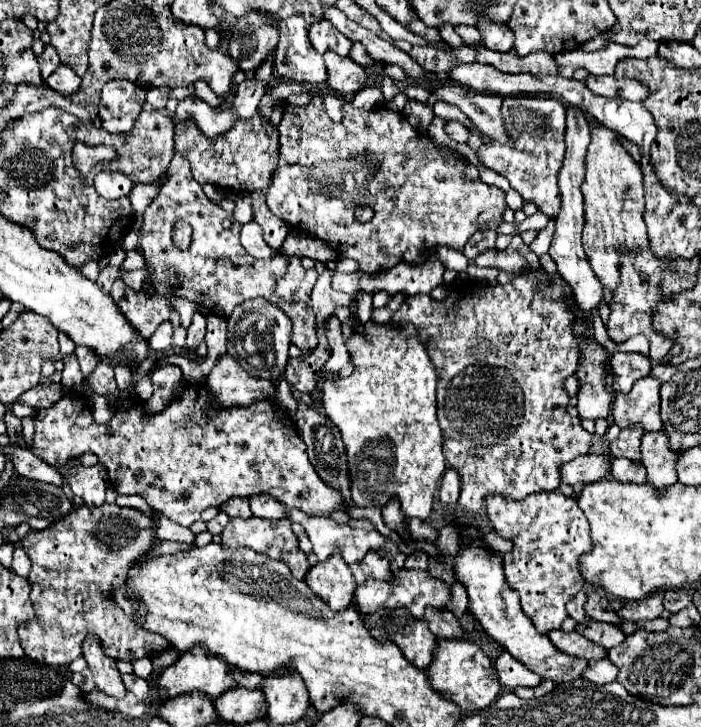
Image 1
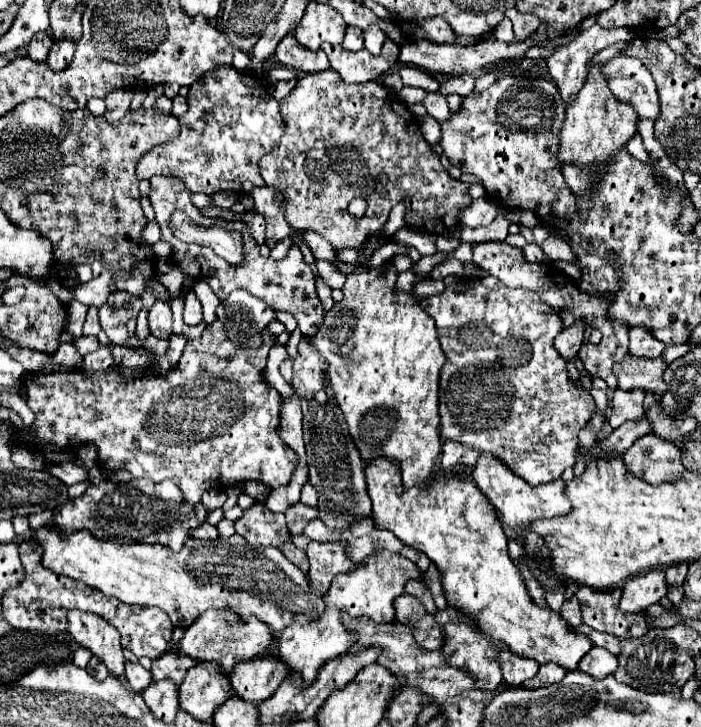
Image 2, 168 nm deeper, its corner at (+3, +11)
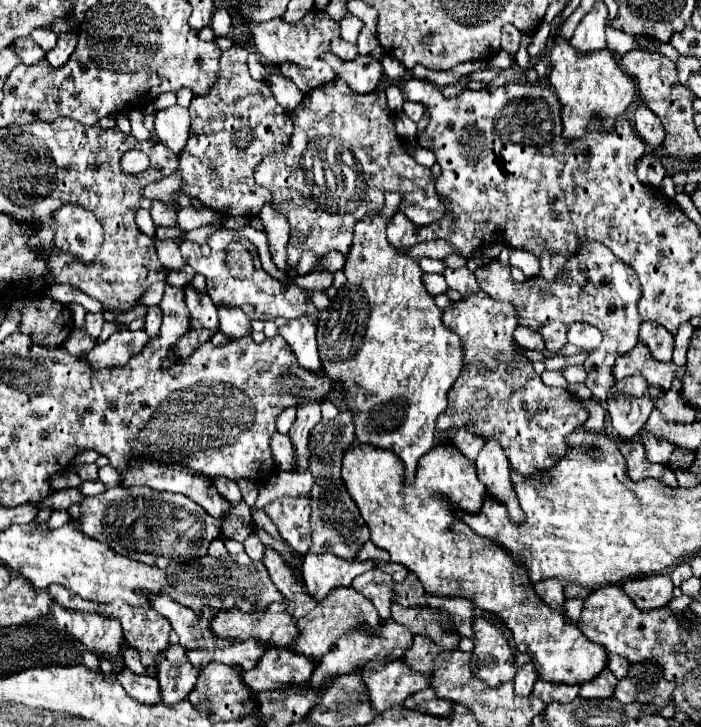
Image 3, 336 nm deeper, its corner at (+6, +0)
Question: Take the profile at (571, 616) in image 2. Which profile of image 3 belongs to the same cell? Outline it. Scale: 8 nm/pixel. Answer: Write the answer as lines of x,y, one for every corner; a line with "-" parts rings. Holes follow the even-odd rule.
573,597
573,599
565,601
565,611
571,619
577,621
579,615
581,615
581,609
583,609
583,599
579,599
579,597

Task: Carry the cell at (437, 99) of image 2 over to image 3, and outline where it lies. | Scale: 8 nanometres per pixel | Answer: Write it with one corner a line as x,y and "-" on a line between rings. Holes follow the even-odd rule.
405,101
405,105
403,105
403,113
411,119
411,121
419,121
421,117
423,117
423,113
425,113
425,107
421,105
421,103
413,103
413,101

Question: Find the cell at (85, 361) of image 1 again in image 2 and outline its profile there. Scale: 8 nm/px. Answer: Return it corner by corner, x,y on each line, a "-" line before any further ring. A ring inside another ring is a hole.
90,308
86,314
86,322
84,322
84,336
98,336
100,332
100,320
98,320
98,310

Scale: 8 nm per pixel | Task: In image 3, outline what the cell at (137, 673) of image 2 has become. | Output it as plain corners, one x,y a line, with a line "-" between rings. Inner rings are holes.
123,669
119,675
117,675
119,683
123,685
123,689
135,697
137,701
141,703
149,703
149,705
155,705
161,701
161,695
159,695
159,681
157,677
151,677
151,675
135,675
131,673
129,669

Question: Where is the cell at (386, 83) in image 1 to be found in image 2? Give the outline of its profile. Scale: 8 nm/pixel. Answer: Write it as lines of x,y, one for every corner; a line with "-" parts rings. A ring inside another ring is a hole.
370,28
370,32
364,32
364,48
370,54
382,52
384,42
386,42
386,34
380,28

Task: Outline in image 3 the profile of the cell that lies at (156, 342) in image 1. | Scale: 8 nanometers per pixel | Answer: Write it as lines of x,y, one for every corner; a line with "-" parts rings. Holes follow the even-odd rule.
155,305
155,307
149,307
145,315
145,331
149,337
155,337
159,335
159,327
161,327
161,309

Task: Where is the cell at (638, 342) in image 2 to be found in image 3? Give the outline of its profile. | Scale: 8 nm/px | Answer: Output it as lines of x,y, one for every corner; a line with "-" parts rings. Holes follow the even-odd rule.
643,321
639,339
651,349
655,359
659,359
663,363
671,361
675,339
673,339
673,335
665,327
661,327
659,323
653,323
653,321

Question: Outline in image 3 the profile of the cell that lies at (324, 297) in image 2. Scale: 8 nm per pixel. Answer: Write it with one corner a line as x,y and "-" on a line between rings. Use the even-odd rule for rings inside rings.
307,273
303,277
295,277
295,285
301,289
311,289
311,291
325,291
333,283
333,273

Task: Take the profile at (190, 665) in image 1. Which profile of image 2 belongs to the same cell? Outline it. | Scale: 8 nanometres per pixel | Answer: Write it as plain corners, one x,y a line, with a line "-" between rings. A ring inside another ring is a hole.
208,610
190,628
186,628
182,640
178,642
178,654
194,658
198,662
216,664
226,674
236,662
252,660
262,654
270,642
270,630
266,628
266,624
260,624
260,620
246,620
246,624
242,624
242,620
230,616
230,612

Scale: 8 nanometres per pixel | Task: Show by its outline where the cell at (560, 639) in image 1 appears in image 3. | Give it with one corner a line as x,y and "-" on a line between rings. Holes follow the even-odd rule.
609,655
609,665
607,665
617,679
625,679
627,671
629,671
629,661
619,657
619,655

